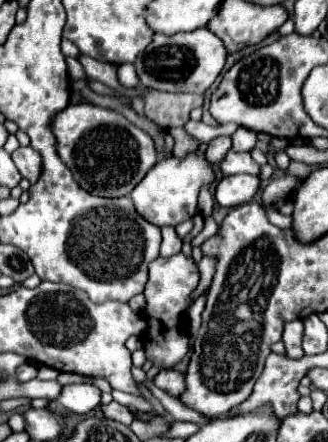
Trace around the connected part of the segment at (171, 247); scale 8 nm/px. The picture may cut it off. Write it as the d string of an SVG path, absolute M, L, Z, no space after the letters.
M164 227L162 229L162 249L160 255L162 257L172 257L174 253L180 253L182 249L182 239L176 235L174 227Z

